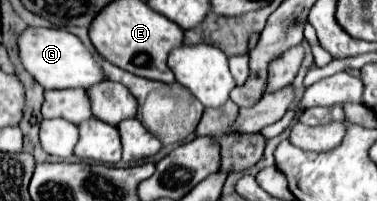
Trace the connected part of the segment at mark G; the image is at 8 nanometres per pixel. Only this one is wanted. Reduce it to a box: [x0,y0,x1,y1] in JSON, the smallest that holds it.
[20,27,106,89]

